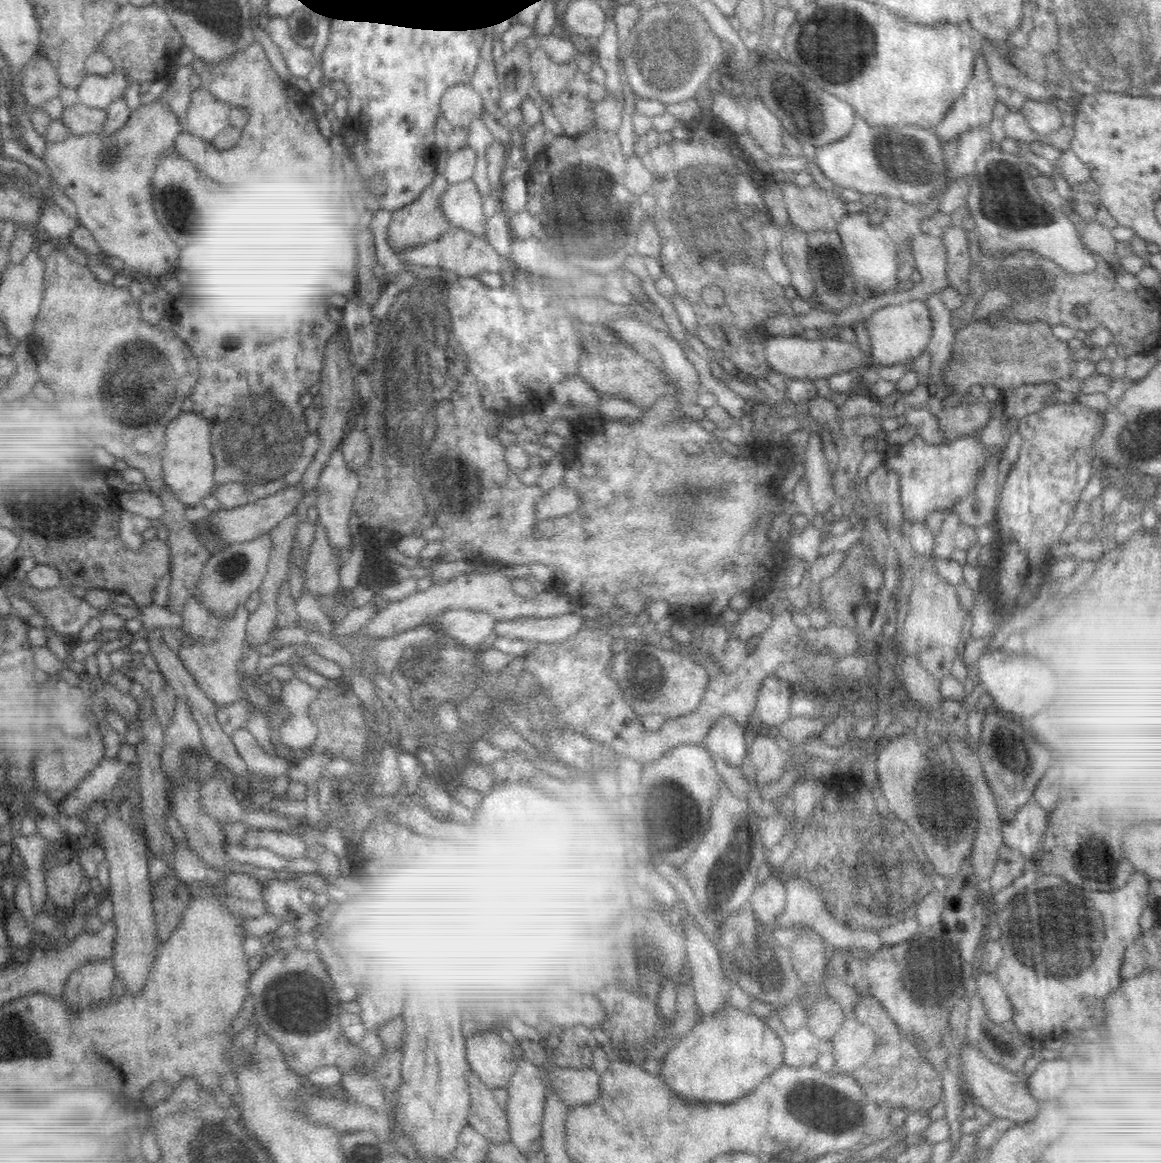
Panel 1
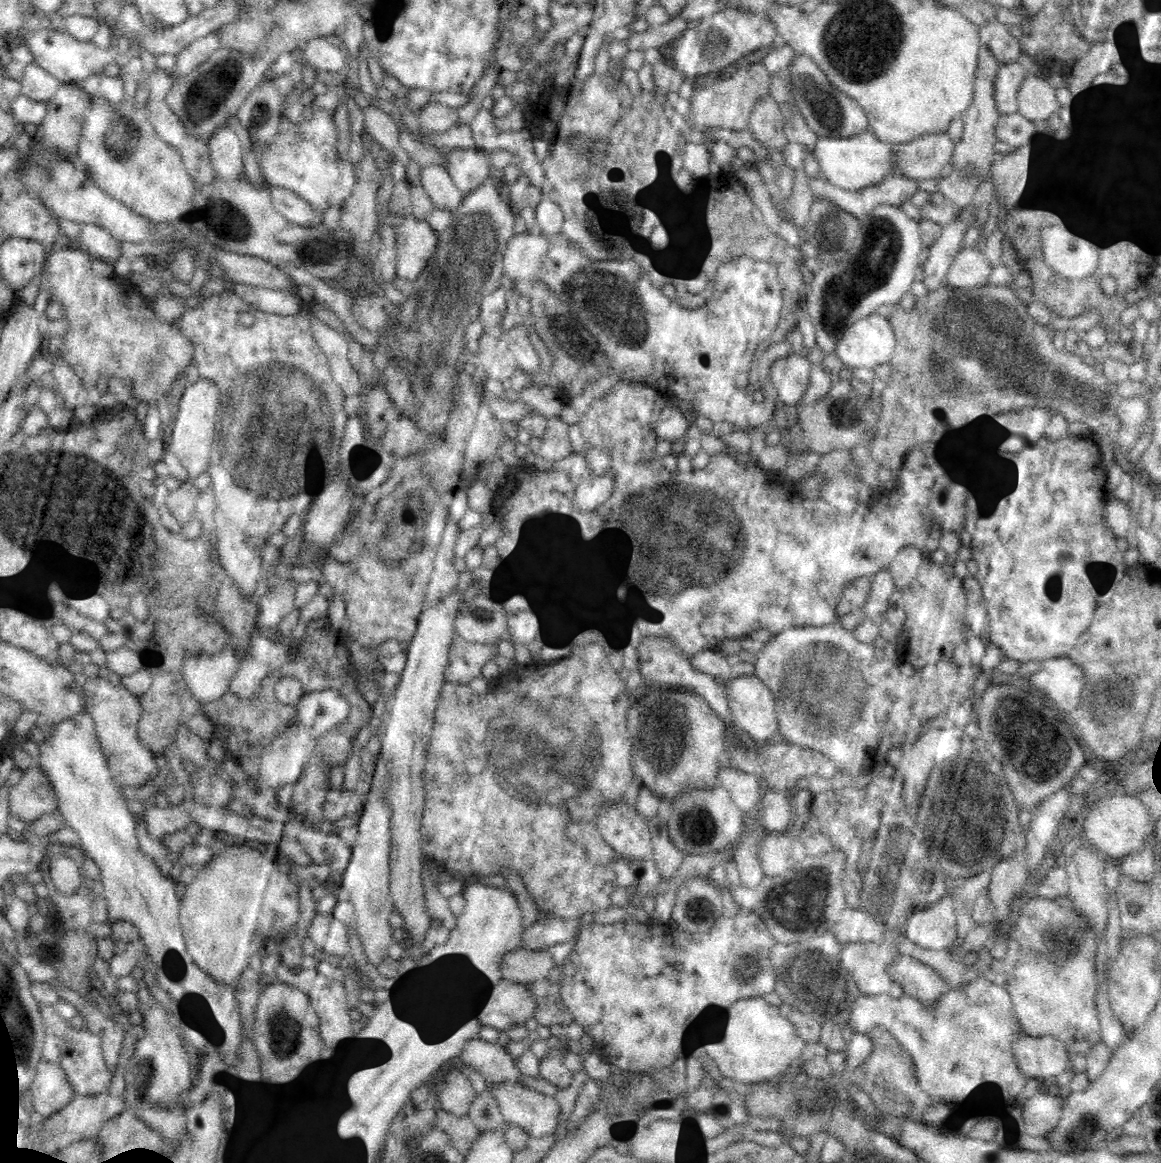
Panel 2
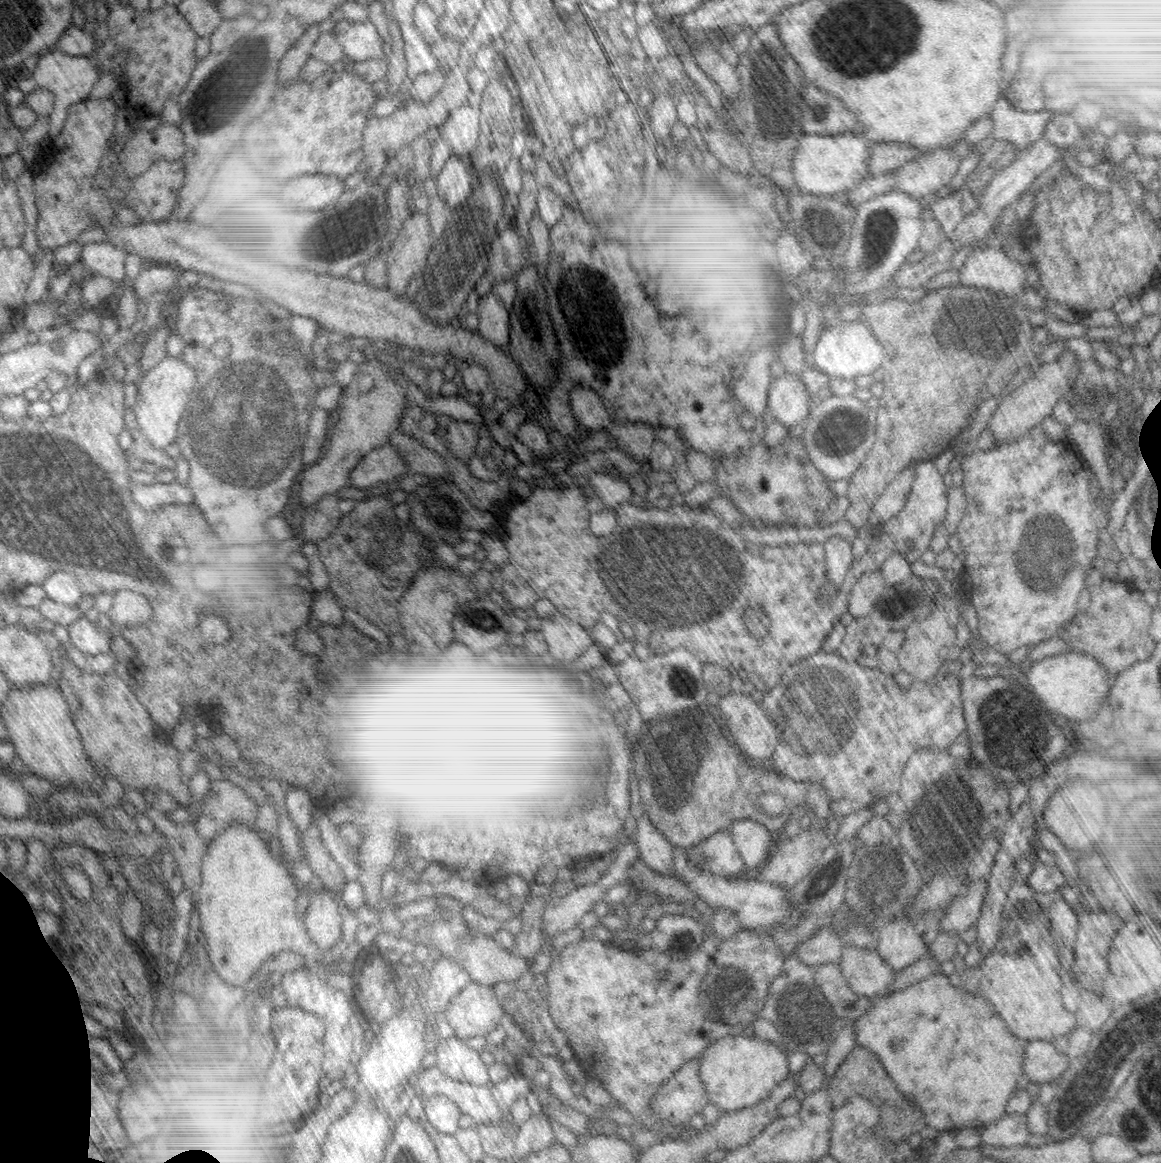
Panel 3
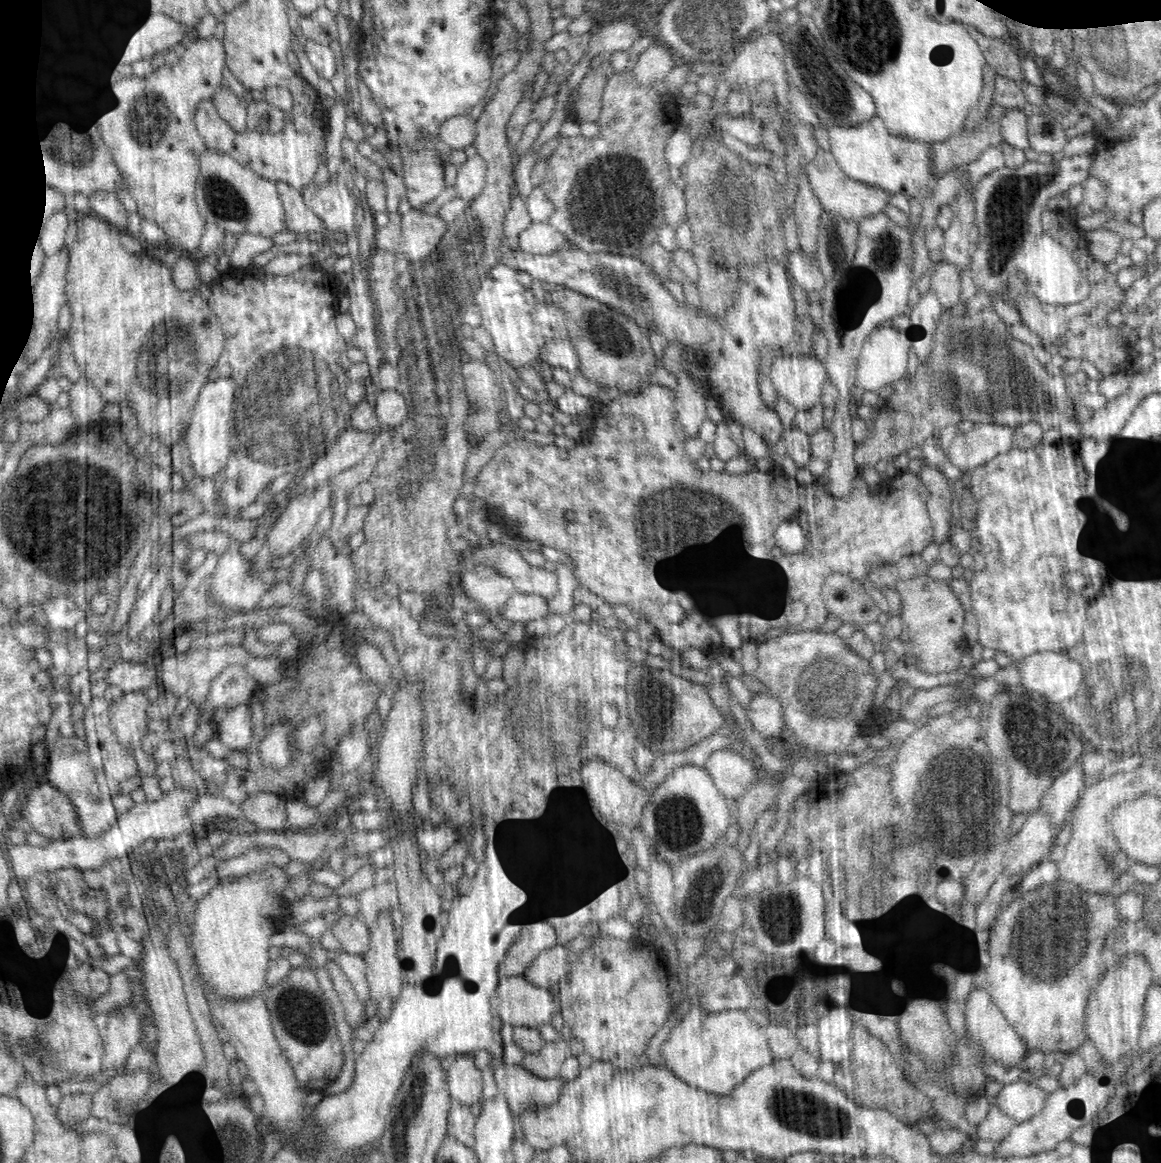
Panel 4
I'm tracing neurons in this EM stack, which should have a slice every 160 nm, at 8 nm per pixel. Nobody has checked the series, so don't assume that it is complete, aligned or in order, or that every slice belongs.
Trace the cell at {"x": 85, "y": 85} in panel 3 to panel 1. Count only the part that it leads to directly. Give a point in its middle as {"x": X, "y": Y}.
{"x": 97, "y": 92}

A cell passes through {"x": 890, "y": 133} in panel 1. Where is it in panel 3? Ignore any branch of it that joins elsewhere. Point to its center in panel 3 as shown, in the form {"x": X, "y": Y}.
{"x": 827, "y": 165}

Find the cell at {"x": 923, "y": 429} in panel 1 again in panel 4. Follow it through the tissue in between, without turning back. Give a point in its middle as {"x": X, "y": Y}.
{"x": 940, "y": 507}

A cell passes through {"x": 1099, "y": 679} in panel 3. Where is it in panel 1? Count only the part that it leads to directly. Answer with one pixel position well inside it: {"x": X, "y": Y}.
{"x": 1020, "y": 687}

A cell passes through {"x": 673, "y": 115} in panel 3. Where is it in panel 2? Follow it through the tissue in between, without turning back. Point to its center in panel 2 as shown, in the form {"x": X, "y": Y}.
{"x": 727, "y": 105}

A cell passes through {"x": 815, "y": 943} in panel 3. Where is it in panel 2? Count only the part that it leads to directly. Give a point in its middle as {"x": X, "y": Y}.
{"x": 851, "y": 926}

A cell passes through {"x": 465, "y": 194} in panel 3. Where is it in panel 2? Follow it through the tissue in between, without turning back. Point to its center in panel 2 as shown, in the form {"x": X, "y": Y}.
{"x": 445, "y": 197}

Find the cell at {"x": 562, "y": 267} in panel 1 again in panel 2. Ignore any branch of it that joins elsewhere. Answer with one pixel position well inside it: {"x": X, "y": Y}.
{"x": 521, "y": 262}

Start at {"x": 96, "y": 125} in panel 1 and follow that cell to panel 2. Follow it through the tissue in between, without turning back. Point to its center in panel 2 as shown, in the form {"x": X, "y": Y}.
{"x": 37, "y": 85}

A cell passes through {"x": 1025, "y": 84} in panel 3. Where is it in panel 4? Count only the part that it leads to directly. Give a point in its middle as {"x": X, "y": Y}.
{"x": 1014, "y": 124}

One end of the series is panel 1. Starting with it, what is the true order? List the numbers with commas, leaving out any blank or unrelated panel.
1, 4, 2, 3

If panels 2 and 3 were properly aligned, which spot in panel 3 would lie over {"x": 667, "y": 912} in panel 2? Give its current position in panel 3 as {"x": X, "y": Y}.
{"x": 655, "y": 935}

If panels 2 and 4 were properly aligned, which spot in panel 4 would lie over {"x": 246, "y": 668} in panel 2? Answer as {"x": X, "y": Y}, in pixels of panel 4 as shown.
{"x": 242, "y": 662}

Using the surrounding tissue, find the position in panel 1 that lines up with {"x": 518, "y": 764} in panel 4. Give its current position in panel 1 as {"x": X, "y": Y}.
{"x": 509, "y": 772}

